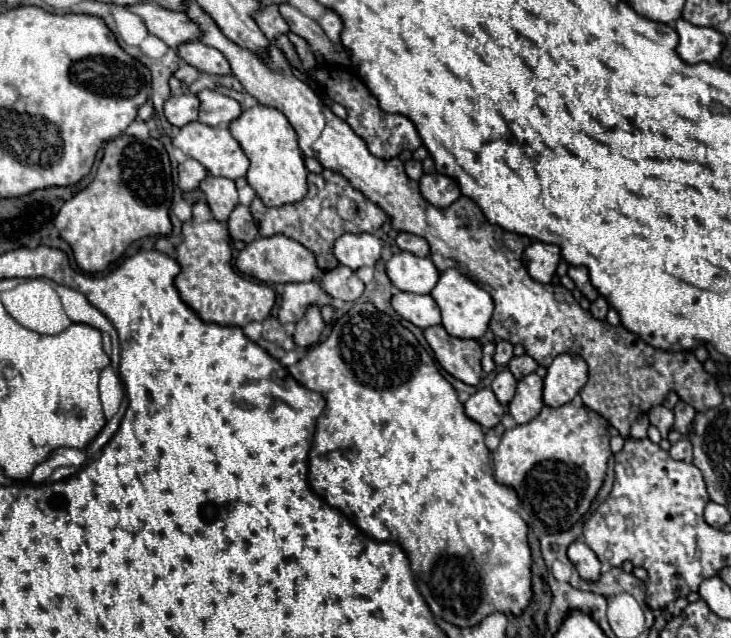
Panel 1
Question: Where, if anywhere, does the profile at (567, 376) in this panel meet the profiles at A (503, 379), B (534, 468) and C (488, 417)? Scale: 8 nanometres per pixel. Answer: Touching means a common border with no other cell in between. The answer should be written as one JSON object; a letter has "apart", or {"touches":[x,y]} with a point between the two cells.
{"A":"apart","B":{"touches":[558,405]},"C":"apart"}

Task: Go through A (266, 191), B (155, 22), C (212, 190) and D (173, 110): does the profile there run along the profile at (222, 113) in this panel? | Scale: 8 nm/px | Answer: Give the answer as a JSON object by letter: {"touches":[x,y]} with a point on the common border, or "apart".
{"A":{"touches":[235,118]},"B":"apart","C":"apart","D":{"touches":[199,107]}}

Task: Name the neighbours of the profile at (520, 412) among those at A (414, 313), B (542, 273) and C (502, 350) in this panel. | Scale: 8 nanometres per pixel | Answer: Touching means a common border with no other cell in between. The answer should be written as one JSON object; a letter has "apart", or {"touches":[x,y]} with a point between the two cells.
{"A":"apart","B":"apart","C":"apart"}

